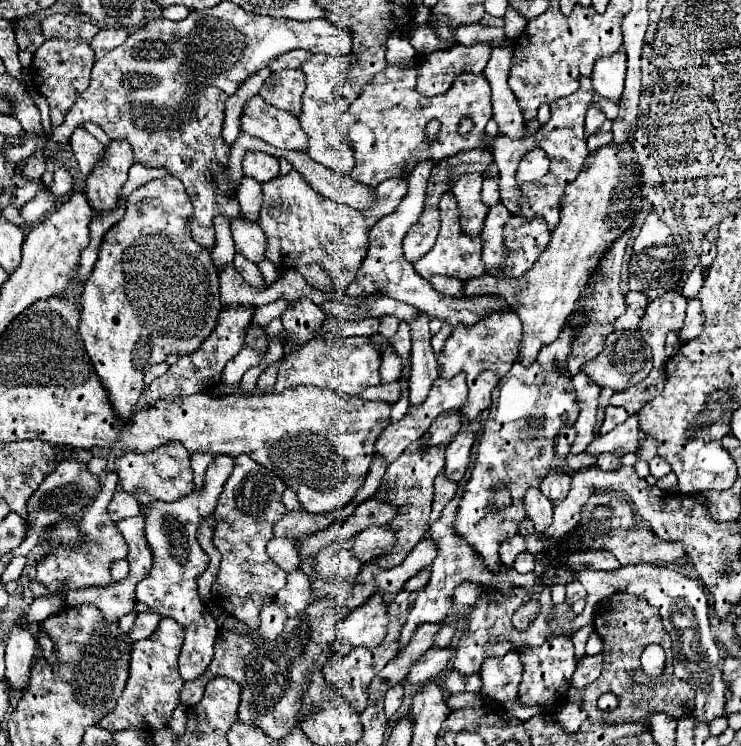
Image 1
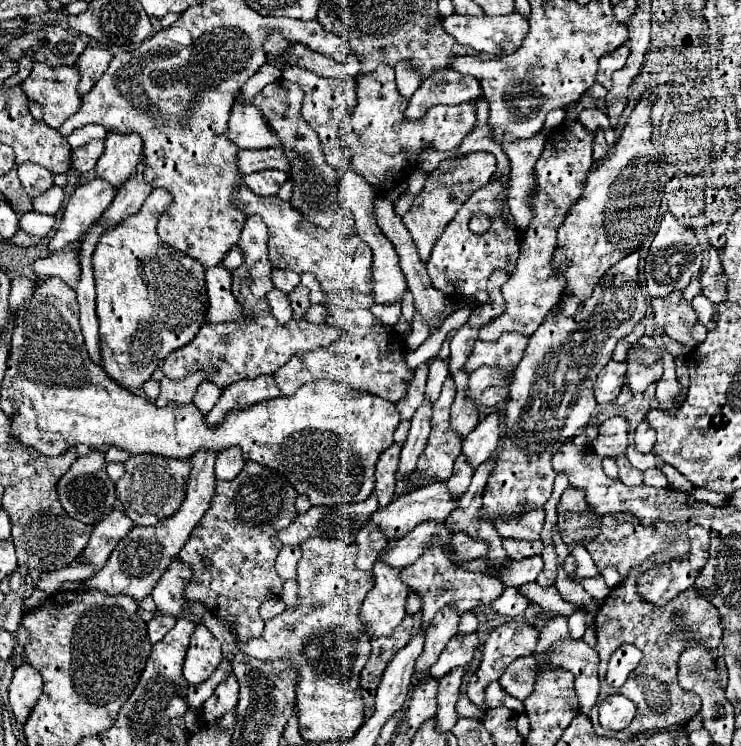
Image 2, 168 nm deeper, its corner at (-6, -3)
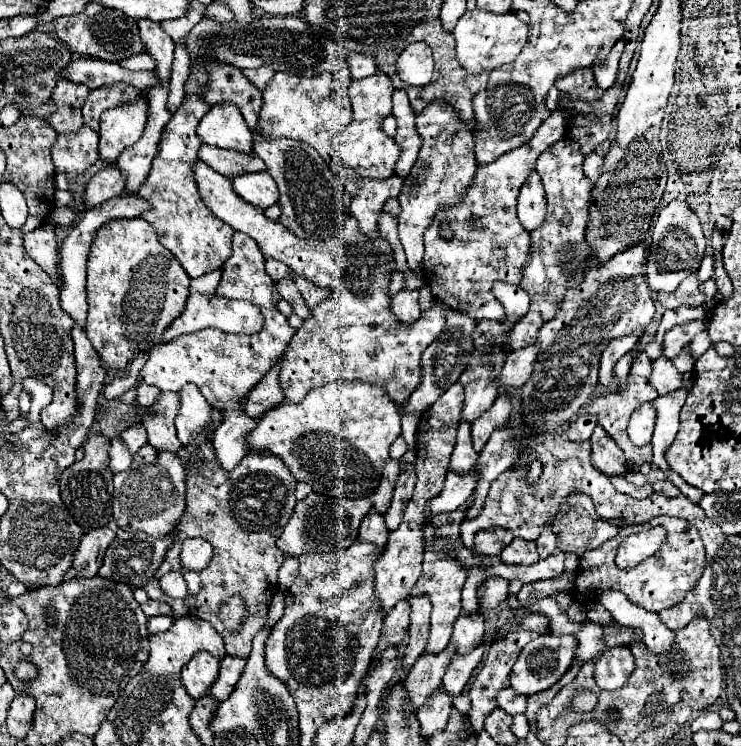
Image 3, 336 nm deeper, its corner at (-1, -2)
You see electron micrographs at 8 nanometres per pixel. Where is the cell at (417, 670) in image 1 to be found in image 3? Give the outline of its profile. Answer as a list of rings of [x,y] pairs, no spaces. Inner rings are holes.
[[[461,611],[455,621],[455,631],[451,637],[451,643],[457,645],[455,653],[469,653],[471,649],[479,647],[483,633],[485,633],[483,615],[479,611],[473,611],[473,613]]]

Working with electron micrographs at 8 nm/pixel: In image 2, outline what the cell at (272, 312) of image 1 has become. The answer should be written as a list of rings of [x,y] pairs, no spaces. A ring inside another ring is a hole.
[[[272,270],[272,282],[276,288],[280,288],[284,294],[290,294],[298,284],[300,284],[300,276],[296,272],[290,270]]]

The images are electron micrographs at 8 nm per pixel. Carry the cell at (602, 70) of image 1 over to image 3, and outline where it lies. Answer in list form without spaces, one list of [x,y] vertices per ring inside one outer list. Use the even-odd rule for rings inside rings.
[[[617,41],[613,45],[613,49],[609,51],[609,55],[595,63],[593,65],[593,73],[595,73],[595,79],[597,79],[597,85],[601,89],[609,89],[611,85],[615,85],[615,79],[617,79],[617,71],[619,71],[619,57],[621,57],[621,51],[625,47],[625,41]]]

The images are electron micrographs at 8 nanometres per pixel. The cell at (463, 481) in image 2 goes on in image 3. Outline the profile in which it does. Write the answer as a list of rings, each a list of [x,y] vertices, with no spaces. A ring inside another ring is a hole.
[[[461,421],[457,429],[457,445],[451,455],[451,469],[465,473],[477,463],[477,457],[479,453],[473,449],[473,441],[471,441],[471,423]]]

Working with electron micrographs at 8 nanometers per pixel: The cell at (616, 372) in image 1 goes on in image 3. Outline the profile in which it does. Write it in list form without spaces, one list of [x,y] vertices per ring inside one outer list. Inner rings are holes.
[[[665,357],[653,361],[653,375],[651,375],[651,385],[657,389],[659,395],[673,393],[677,389],[687,389],[691,391],[693,387],[693,373],[681,373],[675,369],[675,365]]]

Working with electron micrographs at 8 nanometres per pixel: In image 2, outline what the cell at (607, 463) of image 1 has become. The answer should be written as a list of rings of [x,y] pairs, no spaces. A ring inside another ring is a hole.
[[[624,454],[616,456],[616,464],[618,464],[618,474],[620,474],[620,480],[628,486],[638,486],[642,484],[642,472],[638,468],[634,468],[628,458]]]

